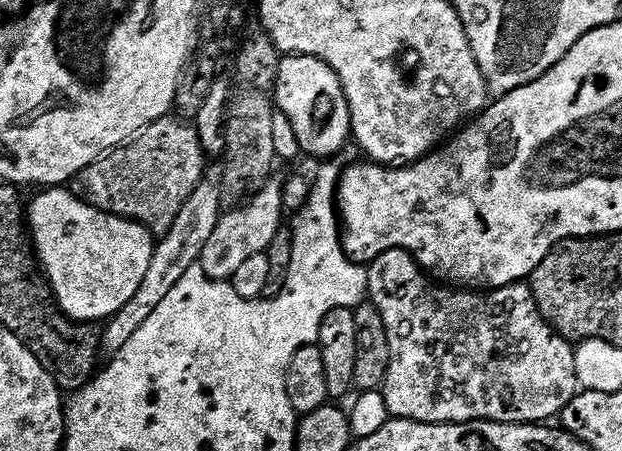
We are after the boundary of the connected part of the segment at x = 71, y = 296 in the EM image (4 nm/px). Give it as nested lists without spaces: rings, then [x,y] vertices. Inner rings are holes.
[[[44,188],[27,207],[26,222],[38,265],[52,287],[52,295],[68,318],[81,324],[100,324],[113,318],[119,310],[130,304],[134,292],[142,288],[142,280],[150,269],[154,249],[154,235],[140,222],[119,218],[102,212],[76,197],[68,188]]]

